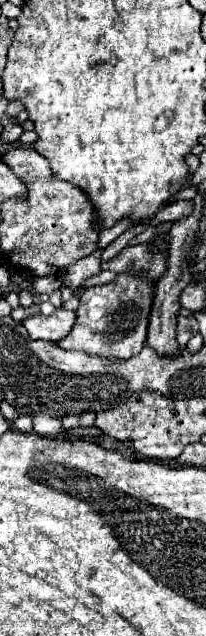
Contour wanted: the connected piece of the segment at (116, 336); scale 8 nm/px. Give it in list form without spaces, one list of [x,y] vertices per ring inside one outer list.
[[[122,272],[114,282],[86,288],[80,294],[76,324],[66,338],[56,342],[64,350],[84,350],[106,358],[128,358],[144,348],[148,332],[148,316],[154,300],[156,282],[132,272]]]

